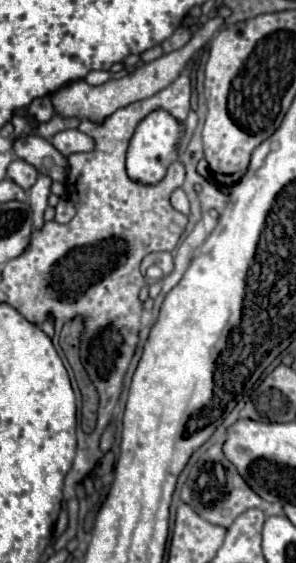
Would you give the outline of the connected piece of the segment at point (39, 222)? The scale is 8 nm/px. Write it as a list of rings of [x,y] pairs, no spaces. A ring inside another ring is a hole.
[[[40,176],[38,182],[30,188],[30,208],[34,216],[34,228],[40,230],[44,226],[44,210],[48,206],[48,194],[50,194],[50,184],[52,180],[48,176]]]

